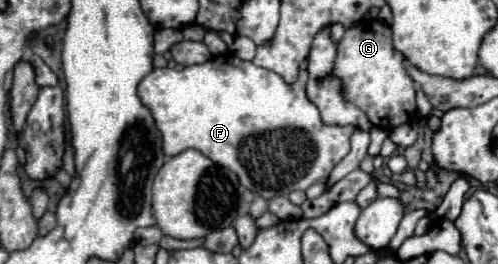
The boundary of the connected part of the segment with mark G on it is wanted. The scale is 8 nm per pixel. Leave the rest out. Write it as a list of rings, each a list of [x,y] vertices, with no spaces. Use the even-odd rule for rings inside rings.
[[[364,20],[344,32],[338,44],[334,74],[344,82],[344,98],[364,110],[372,126],[398,128],[416,110],[416,86],[406,74],[404,56],[392,46],[392,30],[380,20]]]

